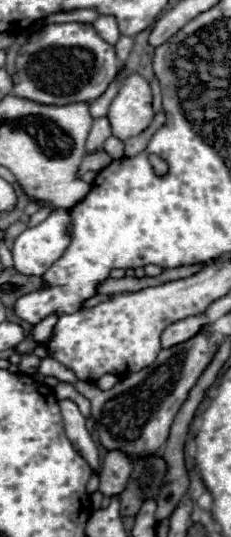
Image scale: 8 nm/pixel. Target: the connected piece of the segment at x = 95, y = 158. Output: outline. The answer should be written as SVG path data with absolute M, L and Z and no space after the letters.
M98 149L98 151L94 151L94 153L90 153L90 155L86 155L86 157L84 157L84 161L82 161L82 165L80 165L78 175L84 175L86 171L100 173L100 171L102 171L104 167L108 167L112 161L114 161L114 159L112 159L104 149Z

